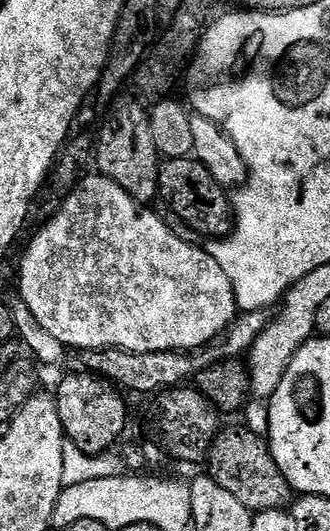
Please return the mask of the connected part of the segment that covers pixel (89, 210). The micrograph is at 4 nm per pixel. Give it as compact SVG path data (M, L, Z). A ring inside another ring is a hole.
M87 176L79 182L78 187L76 187L59 206L62 207L59 208L58 215L56 215L55 218L31 240L30 247L27 248L26 255L22 258L22 270L20 266L20 273L16 278L16 286L19 286L17 289L20 291L24 304L32 310L33 316L36 316L36 320L39 321L39 326L44 328L46 332L50 332L52 336L54 336L56 340L62 342L65 347L73 348L73 346L75 346L75 351L78 352L83 350L104 350L107 348L111 350L127 350L128 352L136 352L137 354L143 354L144 352L168 352L169 350L184 350L189 352L191 350L199 350L201 346L207 346L213 338L223 334L226 327L234 321L236 315L239 313L239 308L234 299L234 285L228 280L228 276L224 276L224 268L220 268L220 264L216 264L216 260L212 260L212 256L201 245L198 246L198 244L194 242L185 242L184 240L179 240L177 236L172 236L172 232L168 226L164 224L163 215L161 213L153 214L150 208L140 209L140 203L132 196L128 196L128 192L124 192L124 188L120 188L120 184L116 184L112 180L108 180L101 176Z

